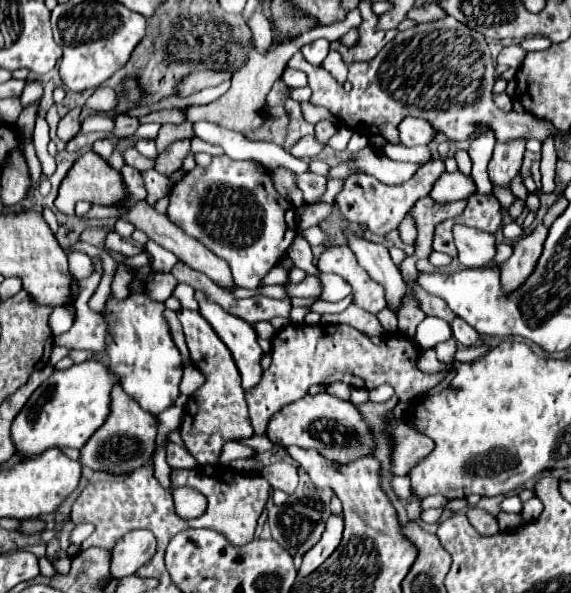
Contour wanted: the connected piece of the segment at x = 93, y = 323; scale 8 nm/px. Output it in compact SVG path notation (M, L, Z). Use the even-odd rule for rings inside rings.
M93 258L95 262L95 274L93 278L79 280L79 298L75 302L77 314L75 314L75 324L71 326L69 332L55 336L55 342L63 346L73 346L75 350L97 350L103 352L107 348L107 322L101 314L93 312L87 304L93 296L93 292L99 286L101 280L101 260Z

